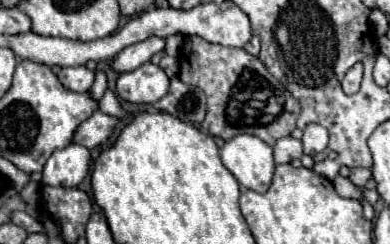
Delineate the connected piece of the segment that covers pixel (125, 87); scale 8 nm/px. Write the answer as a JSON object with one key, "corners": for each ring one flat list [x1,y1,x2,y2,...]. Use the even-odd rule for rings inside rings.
{"corners":[[151,62,131,72,123,72,117,78,117,94,133,104,155,104,167,94,167,88,167,74]]}

